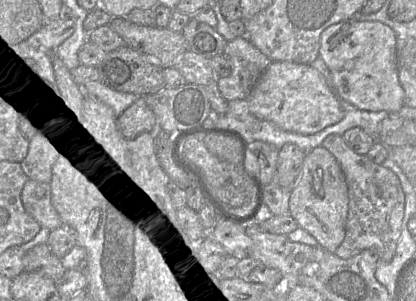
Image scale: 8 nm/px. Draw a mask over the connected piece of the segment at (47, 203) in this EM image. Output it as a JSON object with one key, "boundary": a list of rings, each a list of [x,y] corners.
{"boundary":[[[28,179],[22,191],[22,202],[25,211],[31,215],[41,227],[50,231],[61,226],[62,221],[51,202],[51,185]]]}

